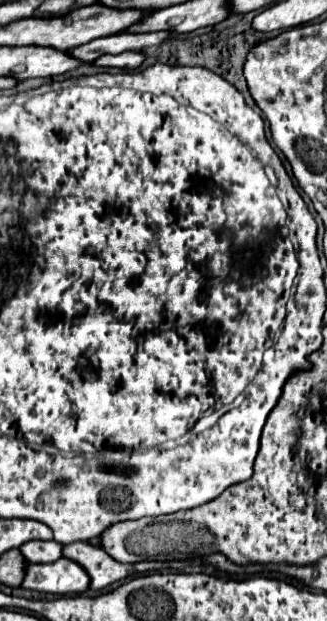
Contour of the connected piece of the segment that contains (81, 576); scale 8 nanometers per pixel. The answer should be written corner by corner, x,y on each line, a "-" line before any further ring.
59,559
45,565
29,565
27,577
23,579
25,589
35,589
53,595
77,595
89,589
91,577
73,559

